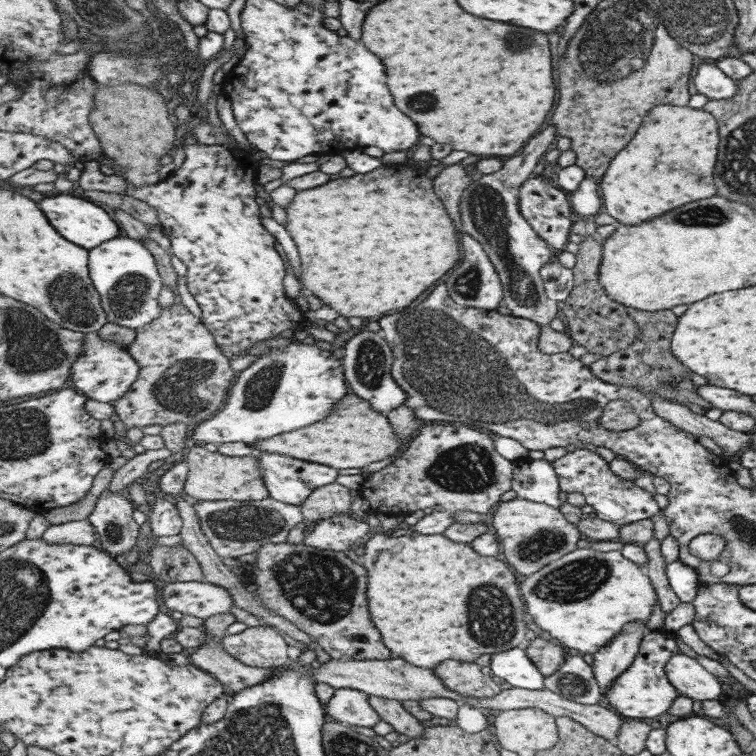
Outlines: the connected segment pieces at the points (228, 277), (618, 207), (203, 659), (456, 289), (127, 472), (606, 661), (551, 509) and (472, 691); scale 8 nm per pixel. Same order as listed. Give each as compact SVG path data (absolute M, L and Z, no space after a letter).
M193 124L184 128L183 134L186 135L183 165L157 184L133 187L125 176L103 174L99 170L99 163L92 162L83 166L76 190L128 194L151 204L157 210L161 228L172 244L173 255L187 266L188 290L202 311L202 322L216 335L217 344L227 357L247 354L246 350L250 346L267 338L278 337L289 328L295 333L302 333L308 314L301 312L296 302L285 295L285 260L275 248L278 239L261 221L261 205L257 204L255 192L258 161L243 149L199 144L193 133Z
M661 104L648 110L649 118L645 118L645 126L637 130L637 138L621 150L621 154L613 157L613 166L609 167L609 174L601 178L601 198L605 212L616 222L627 226L637 226L651 218L683 206L693 200L709 198L715 194L713 186L713 166L715 166L715 148L717 148L717 124L711 118L712 114L703 109L693 109L685 106L671 106Z
M217 614L217 616L213 616L213 618L208 618L204 624L204 629L209 630L208 639L199 647L188 652L193 664L201 667L201 669L208 671L215 678L218 678L224 686L227 688L229 696L237 692L243 692L246 688L257 686L261 684L275 671L279 671L281 667L276 668L257 668L257 666L249 666L247 664L243 664L240 660L237 660L237 657L231 656L224 648L223 648L223 638L227 636L227 628L231 626L231 624L235 624L237 622L237 616L233 616L233 614Z
M463 233L463 254L465 254L465 258L463 258L465 262L459 262L459 266L449 272L455 278L443 278L441 280L441 282L445 282L449 286L449 292L453 300L460 307L479 308L486 311L499 308L501 302L504 302L505 287L496 267L492 264L492 260L489 259L488 252L484 250L483 244L473 238L471 234Z
M167 446L155 450L146 450L144 453L134 456L117 470L117 474L115 474L113 482L109 484L107 491L117 493L117 491L126 490L129 484L139 481L144 477L146 473L145 469L151 462L163 459L172 460L173 458L174 456L171 454L171 449Z
M629 622L621 633L592 654L592 673L602 695L631 664L645 631L639 622Z
M519 497L497 506L492 525L503 545L503 559L513 566L513 570L525 576L535 574L551 562L577 550L582 533L579 527L563 516L559 508Z
M443 662L433 669L449 689L465 697L495 697L503 688L497 684L491 673L480 664L470 662Z

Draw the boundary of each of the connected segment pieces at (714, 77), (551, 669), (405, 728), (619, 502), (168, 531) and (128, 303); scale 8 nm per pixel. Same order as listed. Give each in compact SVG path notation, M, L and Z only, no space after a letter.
M701 63L693 76L693 86L697 93L708 99L723 100L731 98L737 90L737 81L727 77L712 63Z
M539 636L523 647L528 651L529 658L532 658L545 676L555 674L569 658L566 647Z
M369 696L371 706L381 715L385 723L392 725L397 733L409 736L410 739L424 736L423 722L405 709L401 701L389 700L387 697Z
M581 445L552 464L558 474L562 491L584 494L585 503L591 506L595 517L600 520L621 526L650 519L659 510L651 493L635 486L633 481L617 478L609 469L608 463L590 447Z
M157 497L151 511L151 516L148 519L154 536L181 534L184 521L177 505L169 500L164 500L162 497Z
M122 235L102 246L92 248L89 269L93 285L100 291L108 323L121 324L136 330L162 316L159 296L164 281L160 276L155 256L143 242Z

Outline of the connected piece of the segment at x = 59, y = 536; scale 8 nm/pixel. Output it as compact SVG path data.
M88 520L72 521L65 524L52 524L42 537L53 544L76 544L91 546L98 539L95 526Z

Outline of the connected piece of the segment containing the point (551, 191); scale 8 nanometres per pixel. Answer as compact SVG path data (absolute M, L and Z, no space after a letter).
M531 177L528 181L525 181L525 184L521 185L520 206L525 218L532 223L533 228L550 245L555 254L563 252L568 241L574 238L571 233L574 218L570 193L565 193L563 188L555 188L550 181L543 179L543 177Z

